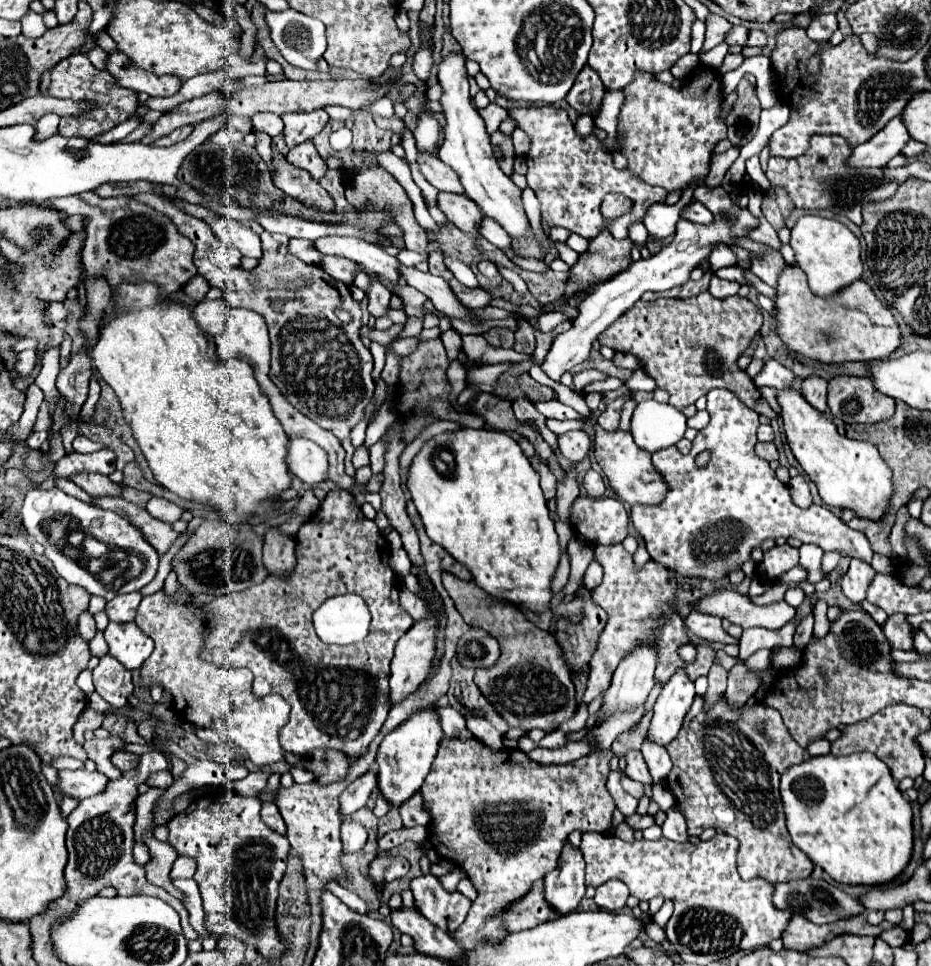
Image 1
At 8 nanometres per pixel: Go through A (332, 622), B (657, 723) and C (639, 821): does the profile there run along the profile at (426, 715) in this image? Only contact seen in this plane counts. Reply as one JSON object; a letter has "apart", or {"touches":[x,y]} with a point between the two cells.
{"A":"apart","B":"apart","C":"apart"}

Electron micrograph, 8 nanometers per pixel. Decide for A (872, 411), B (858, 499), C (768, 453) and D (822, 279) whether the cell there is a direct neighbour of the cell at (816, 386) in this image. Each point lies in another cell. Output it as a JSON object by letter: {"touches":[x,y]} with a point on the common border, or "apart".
{"A":{"touches":[826,398]},"B":{"touches":[811,403]},"C":"apart","D":"apart"}

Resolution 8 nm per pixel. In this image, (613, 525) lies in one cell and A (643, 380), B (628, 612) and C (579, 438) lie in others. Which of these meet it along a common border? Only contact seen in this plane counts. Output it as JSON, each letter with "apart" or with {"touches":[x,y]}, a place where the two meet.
{"A":"apart","B":{"touches":[607,544]},"C":"apart"}

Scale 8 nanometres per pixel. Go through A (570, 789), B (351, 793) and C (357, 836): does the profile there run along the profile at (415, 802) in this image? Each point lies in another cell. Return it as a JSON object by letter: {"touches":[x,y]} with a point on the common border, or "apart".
{"A":{"touches":[426,807]},"B":"apart","C":"apart"}

